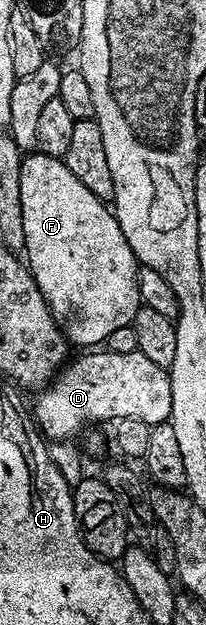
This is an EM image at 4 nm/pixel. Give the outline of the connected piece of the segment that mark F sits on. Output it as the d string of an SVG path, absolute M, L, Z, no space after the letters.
M37 150L23 155L22 165L20 166L20 206L24 209L24 260L28 265L30 272L34 276L36 286L40 286L40 294L48 302L52 310L52 318L58 324L58 328L66 335L67 341L71 345L83 344L83 349L90 350L95 346L105 345L108 334L113 334L115 330L128 328L133 325L139 308L143 307L140 286L138 285L139 262L134 256L132 246L128 246L128 238L124 238L124 230L120 230L120 222L115 218L111 205L105 200L96 198L72 170L68 170L65 159L56 156L46 156L43 152Z

